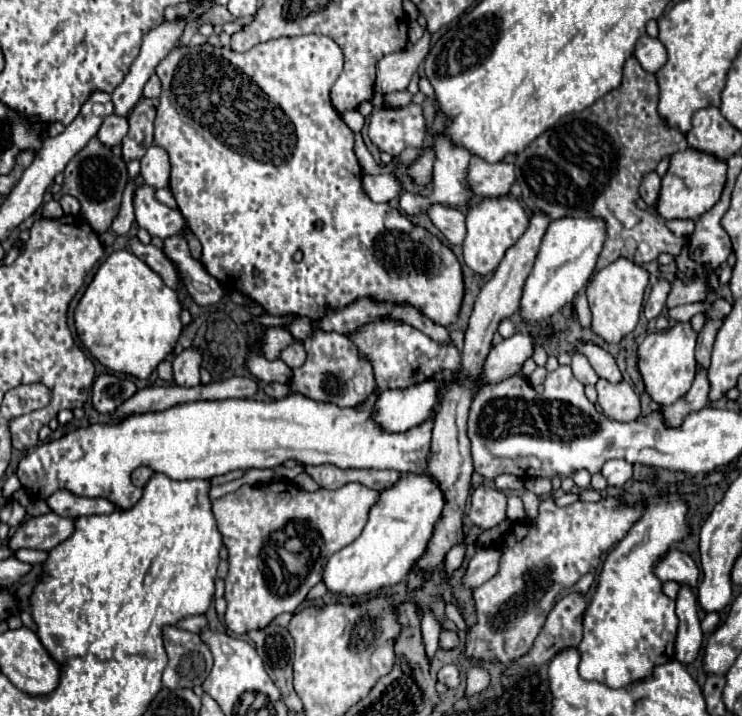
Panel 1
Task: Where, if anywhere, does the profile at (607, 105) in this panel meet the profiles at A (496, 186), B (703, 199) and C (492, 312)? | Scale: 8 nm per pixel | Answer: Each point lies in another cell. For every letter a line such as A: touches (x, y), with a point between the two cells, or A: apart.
A: touches (514, 173)
B: touches (678, 151)
C: touches (542, 214)

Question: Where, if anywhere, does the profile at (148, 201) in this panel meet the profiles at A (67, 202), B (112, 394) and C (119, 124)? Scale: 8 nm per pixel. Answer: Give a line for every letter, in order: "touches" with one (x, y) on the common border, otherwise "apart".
A: apart
B: apart
C: apart

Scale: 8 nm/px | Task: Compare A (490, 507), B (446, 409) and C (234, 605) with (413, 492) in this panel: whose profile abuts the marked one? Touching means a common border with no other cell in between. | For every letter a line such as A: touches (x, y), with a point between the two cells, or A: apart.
A: apart
B: touches (436, 523)
C: touches (353, 540)

